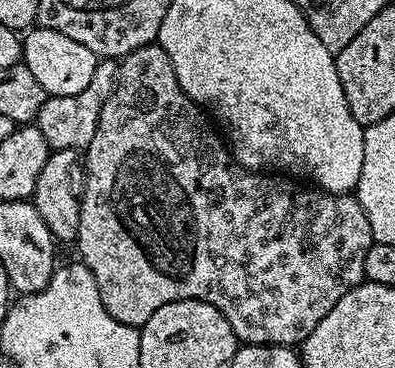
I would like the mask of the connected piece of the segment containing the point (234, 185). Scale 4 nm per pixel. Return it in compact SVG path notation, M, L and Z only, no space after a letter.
M159 44L135 48L120 59L117 86L111 92L107 104L103 104L95 136L83 152L85 187L81 193L79 236L75 249L81 253L78 254L80 261L85 263L91 276L95 276L95 284L99 284L99 300L103 300L103 308L107 308L107 312L111 312L111 316L115 316L119 324L140 328L147 320L151 320L154 312L163 308L163 304L179 300L199 300L211 304L225 317L227 324L231 324L238 343L251 346L296 347L305 342L307 336L311 336L315 324L319 324L319 320L323 320L323 316L327 316L327 312L331 312L331 308L335 308L335 304L339 304L339 300L343 300L343 296L347 296L351 288L366 281L363 260L367 260L367 248L374 243L371 224L367 224L367 212L363 212L359 200L352 193L329 194L289 176L247 170L238 166L233 161L233 155L222 135L214 129L211 122L209 127L208 121L210 122L210 119L203 113L202 107L192 102L183 92L175 76L175 68L171 68L171 60Z

